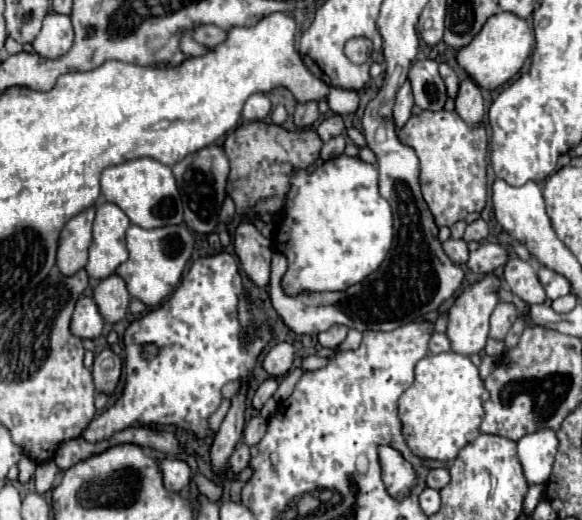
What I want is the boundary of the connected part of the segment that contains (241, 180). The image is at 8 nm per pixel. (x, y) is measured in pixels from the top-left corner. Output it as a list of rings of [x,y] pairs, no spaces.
[[[252,121],[240,125],[224,141],[224,153],[230,159],[232,177],[228,177],[226,191],[236,203],[238,215],[258,215],[262,221],[272,221],[290,191],[290,177],[294,171],[306,169],[320,157],[322,139],[316,131],[286,131],[278,125]]]

